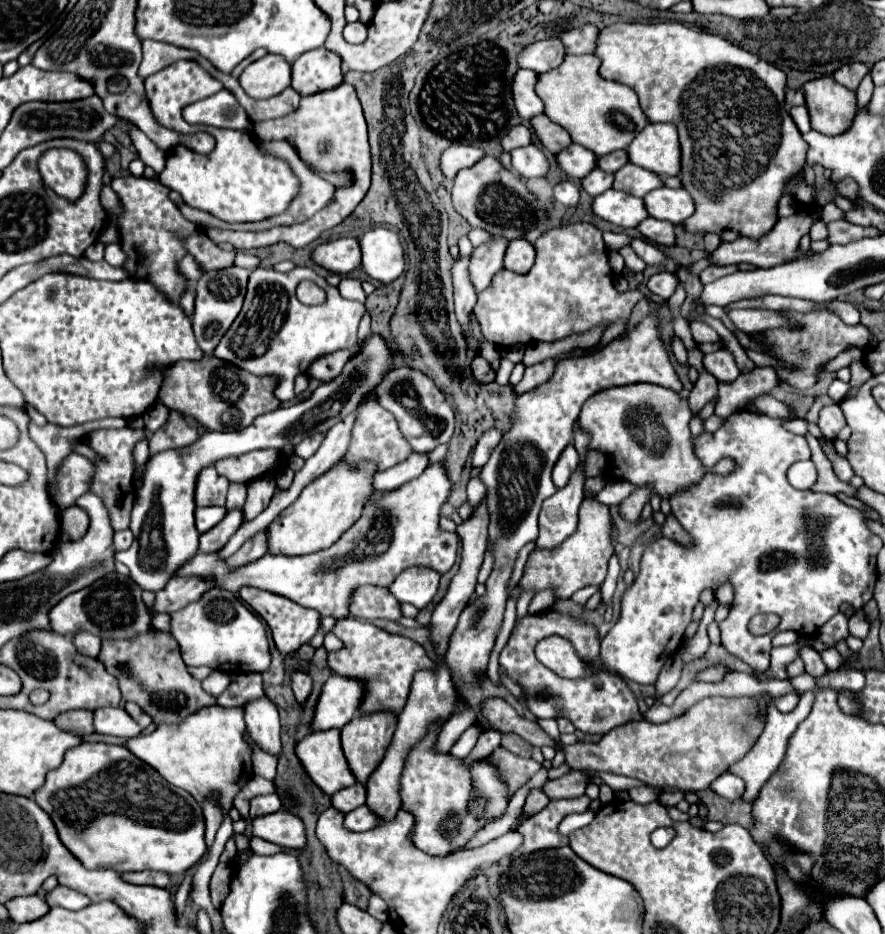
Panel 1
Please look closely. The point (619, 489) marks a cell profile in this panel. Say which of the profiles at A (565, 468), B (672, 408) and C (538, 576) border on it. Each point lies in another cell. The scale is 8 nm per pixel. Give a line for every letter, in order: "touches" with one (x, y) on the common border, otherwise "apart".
A: apart
B: touches (624, 481)
C: touches (599, 502)

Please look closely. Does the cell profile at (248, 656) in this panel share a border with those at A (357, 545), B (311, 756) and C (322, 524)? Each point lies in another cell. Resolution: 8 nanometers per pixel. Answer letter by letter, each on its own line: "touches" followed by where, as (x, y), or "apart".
A: touches (226, 589)
B: apart
C: apart

